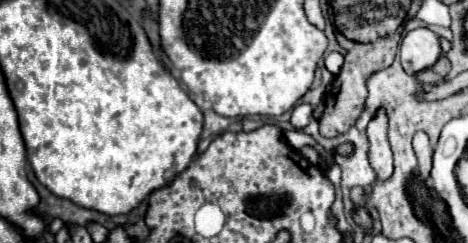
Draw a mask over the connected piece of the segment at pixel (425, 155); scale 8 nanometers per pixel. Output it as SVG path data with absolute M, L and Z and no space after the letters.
M418 131L414 135L414 151L420 163L420 177L424 181L430 179L430 171L432 171L432 147L428 143L428 135L424 131Z

